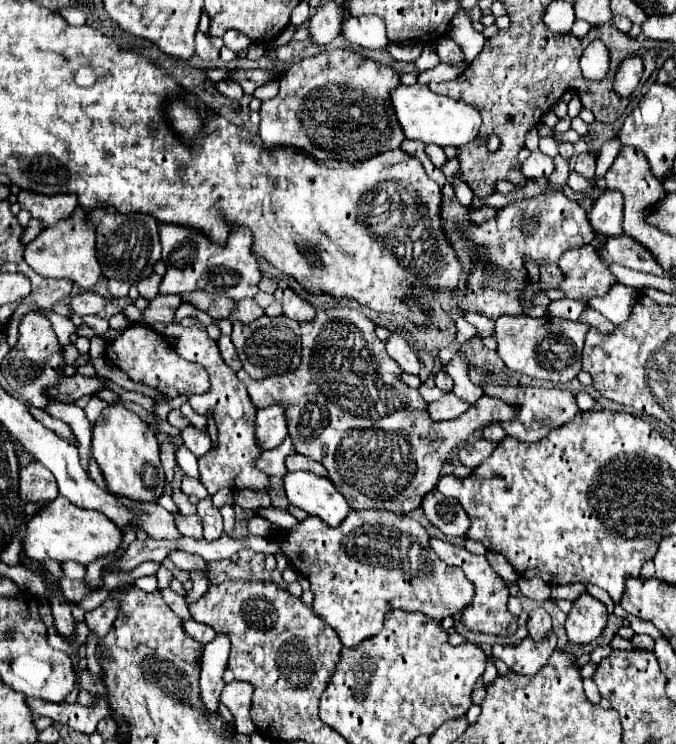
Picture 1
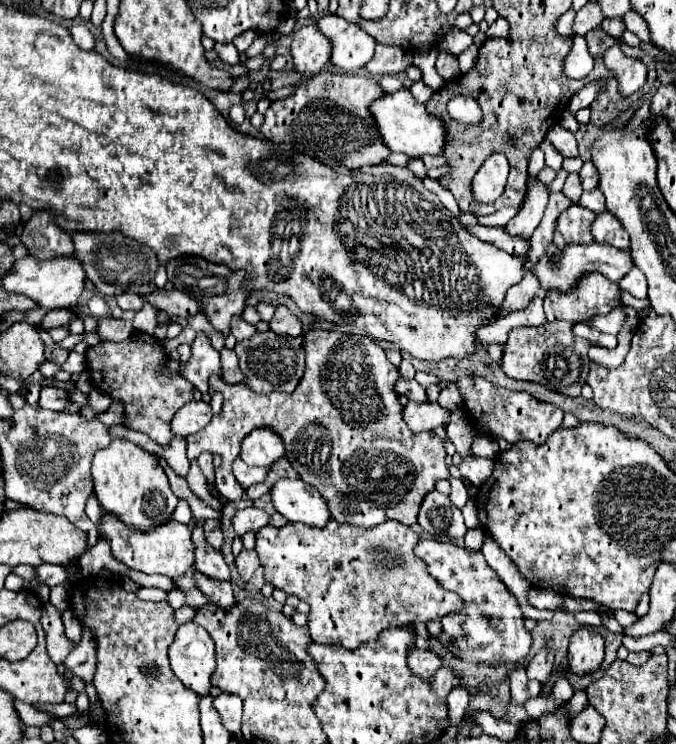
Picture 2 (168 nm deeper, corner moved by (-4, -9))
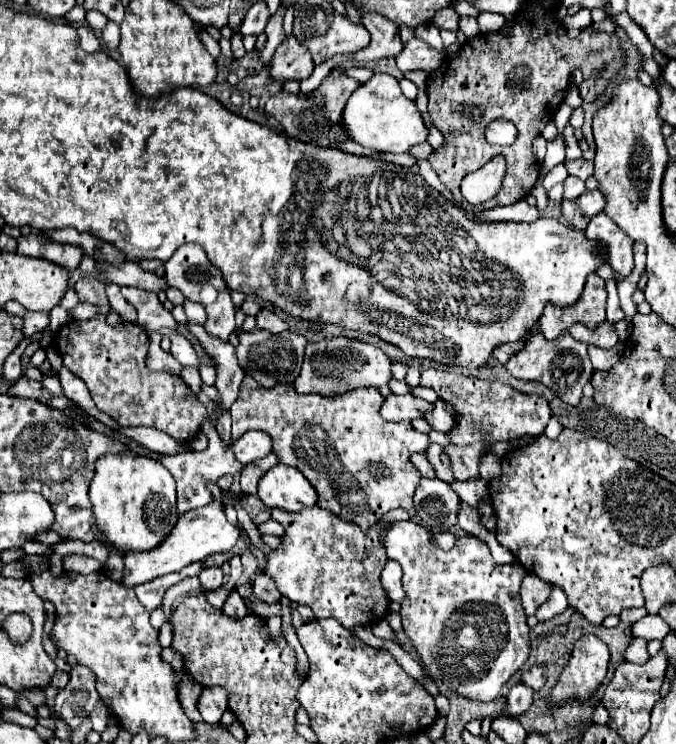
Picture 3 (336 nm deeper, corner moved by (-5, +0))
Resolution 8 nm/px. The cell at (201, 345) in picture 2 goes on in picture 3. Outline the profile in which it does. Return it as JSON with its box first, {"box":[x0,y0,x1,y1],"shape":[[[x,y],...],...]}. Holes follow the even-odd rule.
{"box":[183,301,205,325],"shape":[[[185,301],[183,307],[185,307],[185,315],[187,315],[189,321],[201,323],[201,325],[205,323],[205,309],[203,309],[203,305],[193,303],[193,301]]]}

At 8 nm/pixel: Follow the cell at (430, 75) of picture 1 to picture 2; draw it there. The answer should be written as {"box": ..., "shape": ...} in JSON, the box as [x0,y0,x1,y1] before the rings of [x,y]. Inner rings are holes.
{"box":[410,80,434,102],"shape":[[[418,80],[418,82],[414,82],[412,84],[412,88],[410,88],[410,92],[412,92],[412,96],[418,100],[418,102],[428,102],[428,98],[434,94],[434,90],[430,88],[430,86],[426,86],[424,84],[424,80]]]}

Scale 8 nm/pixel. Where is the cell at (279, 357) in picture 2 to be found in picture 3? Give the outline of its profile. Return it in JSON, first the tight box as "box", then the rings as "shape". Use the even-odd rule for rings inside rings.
{"box":[237,329,307,387],"shape":[[[253,329],[249,333],[239,333],[239,347],[237,357],[239,365],[245,369],[247,375],[251,375],[259,385],[263,387],[275,387],[279,383],[293,383],[303,361],[303,351],[307,345],[307,339],[303,335],[297,335],[293,331],[285,331],[279,335],[265,333],[261,329]]]}

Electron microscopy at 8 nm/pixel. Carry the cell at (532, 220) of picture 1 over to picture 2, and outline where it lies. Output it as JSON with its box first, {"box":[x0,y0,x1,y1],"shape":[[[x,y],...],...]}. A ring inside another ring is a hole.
{"box":[556,204,596,244],"shape":[[[572,204],[558,216],[556,230],[564,236],[566,244],[592,244],[594,238],[590,234],[590,226],[594,218],[596,214],[592,210]]]}

